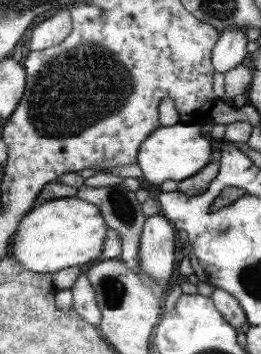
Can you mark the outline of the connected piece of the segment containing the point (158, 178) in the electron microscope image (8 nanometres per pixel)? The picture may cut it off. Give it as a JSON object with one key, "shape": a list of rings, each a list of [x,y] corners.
{"shape":[[[180,121],[171,127],[160,127],[150,135],[139,149],[137,162],[143,171],[146,181],[155,185],[162,185],[166,181],[180,182],[198,174],[210,159],[210,143],[200,135],[200,129],[196,124],[180,125]]]}

